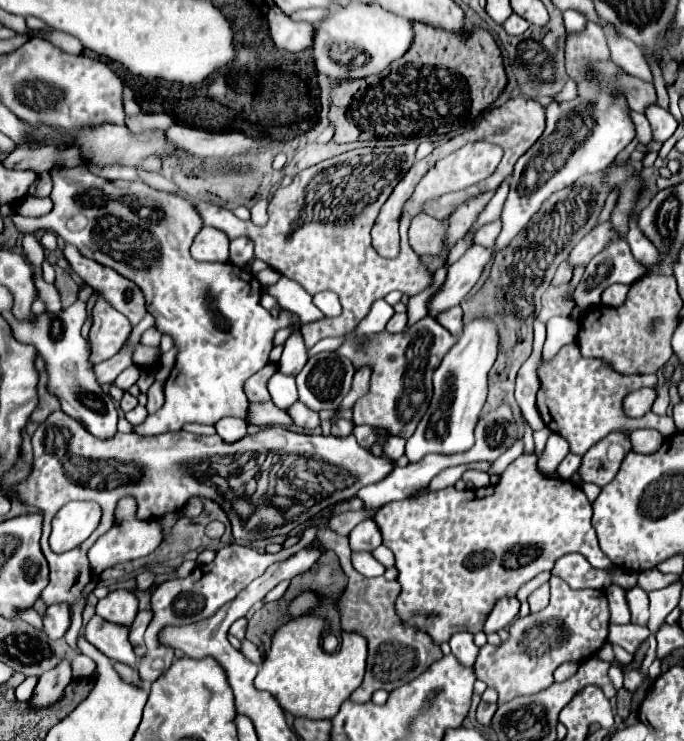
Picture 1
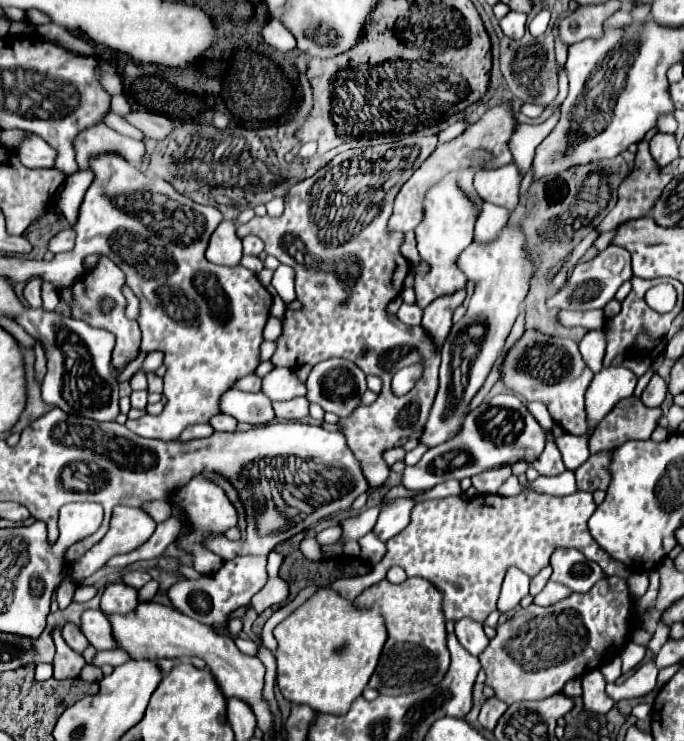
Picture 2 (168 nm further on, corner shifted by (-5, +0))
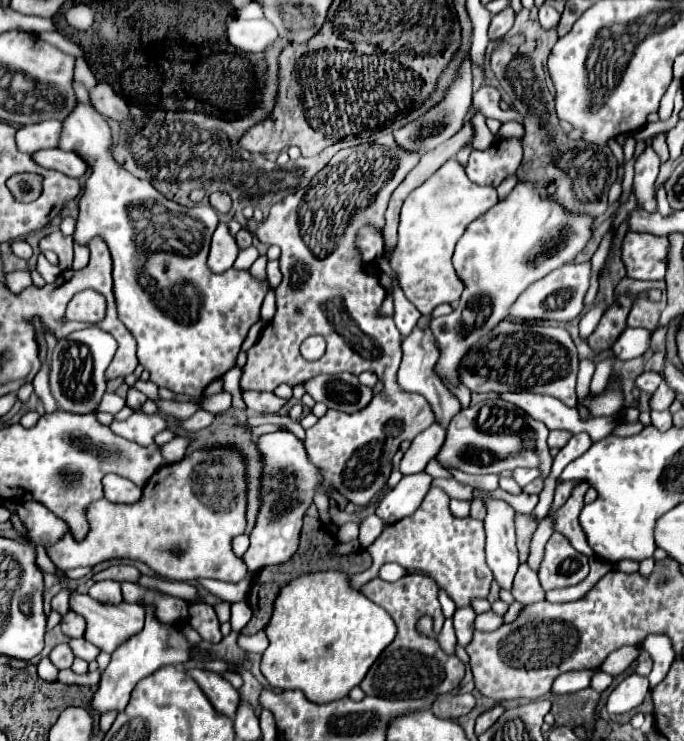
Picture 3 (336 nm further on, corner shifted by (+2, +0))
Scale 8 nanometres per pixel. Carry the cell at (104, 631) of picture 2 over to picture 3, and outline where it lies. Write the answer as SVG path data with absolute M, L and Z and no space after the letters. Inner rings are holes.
M69 611L69 613L61 615L61 631L67 637L83 637L85 623L83 623L83 619L79 619L79 615L75 615L73 611Z

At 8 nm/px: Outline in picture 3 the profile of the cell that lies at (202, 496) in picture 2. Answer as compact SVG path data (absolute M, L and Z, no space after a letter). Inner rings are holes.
M215 447L215 449L199 449L185 455L181 461L173 465L165 465L143 487L143 495L135 503L111 503L107 499L93 501L85 509L85 517L89 523L89 533L85 539L73 539L71 531L67 531L55 545L47 549L49 559L61 571L73 567L93 567L107 559L139 559L147 563L159 577L175 579L175 581L197 581L197 579L217 579L227 583L239 583L247 579L249 569L239 559L233 549L233 537L245 533L247 527L247 471L243 455L237 449ZM171 549L181 549L181 555L173 555Z

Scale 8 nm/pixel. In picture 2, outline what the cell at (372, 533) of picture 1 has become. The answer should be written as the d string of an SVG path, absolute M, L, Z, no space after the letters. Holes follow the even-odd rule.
M394 499L394 501L384 503L384 509L380 511L380 517L378 517L372 533L380 541L386 543L390 537L394 537L396 533L400 533L406 527L412 507L414 507L412 499Z

